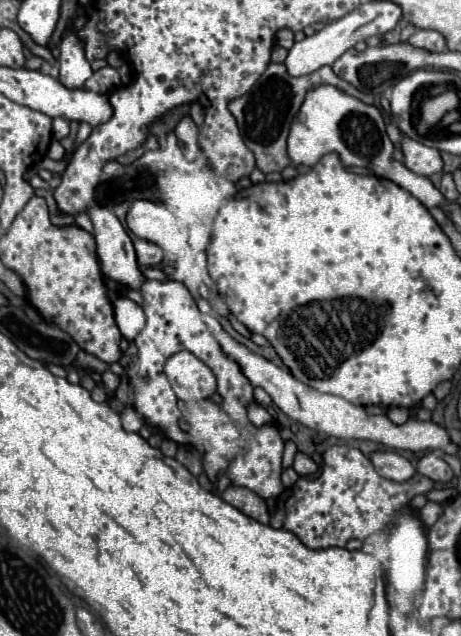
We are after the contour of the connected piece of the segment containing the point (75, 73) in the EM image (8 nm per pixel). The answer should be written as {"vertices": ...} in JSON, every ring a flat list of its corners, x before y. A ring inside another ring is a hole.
{"vertices":[[85,16,77,18,71,34,61,40,61,56,59,56,59,82,67,88,83,88,83,82,93,74,85,54,83,44,77,38,77,30,85,24]]}

